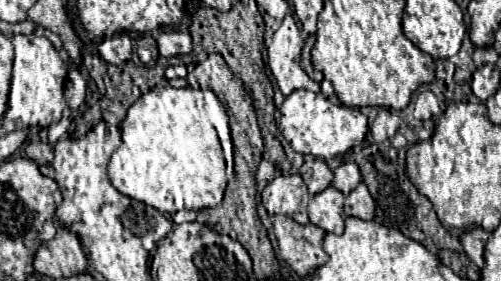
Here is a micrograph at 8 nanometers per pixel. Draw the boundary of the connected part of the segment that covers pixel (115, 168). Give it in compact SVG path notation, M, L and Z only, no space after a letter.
M163 86L163 88L151 88L149 92L145 92L129 110L127 110L127 116L125 116L125 120L121 122L121 138L123 138L123 144L113 152L113 156L111 156L111 160L109 160L109 180L111 180L111 184L121 192L121 194L125 194L125 196L129 196L129 198L133 198L133 200L139 200L139 202L145 202L145 204L149 204L149 206L153 206L153 208L157 208L159 212L167 212L167 214L175 214L177 210L181 210L181 208L187 208L187 210L201 210L201 208L215 208L215 206L219 206L222 203L224 192L228 183L228 177L234 176L234 149L233 142L231 138L231 130L229 126L229 118L227 116L227 146L223 144L223 138L221 138L221 132L215 128L215 124L211 122L211 114L215 114L215 116L219 116L219 112L223 110L226 114L226 110L224 106L221 104L219 99L217 100L209 100L207 102L207 98L205 98L207 94L205 94L205 90L189 88L189 86L185 88L174 88L173 86Z

